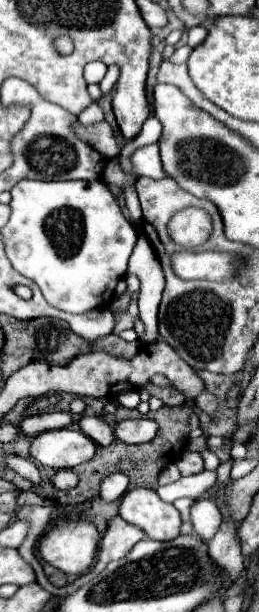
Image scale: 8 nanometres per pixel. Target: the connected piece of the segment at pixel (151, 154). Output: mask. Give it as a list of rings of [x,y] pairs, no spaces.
[[[148,144],[138,148],[132,154],[132,168],[136,176],[146,176],[148,178],[166,178],[160,162],[160,148],[158,144]]]

